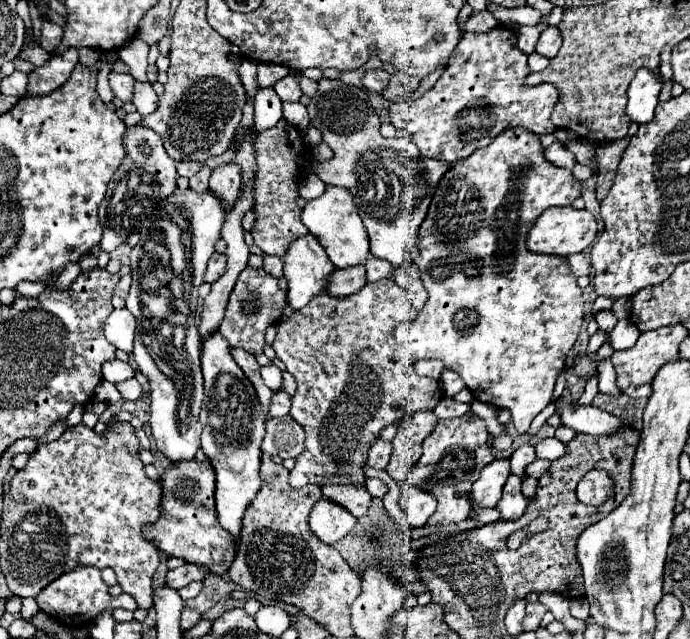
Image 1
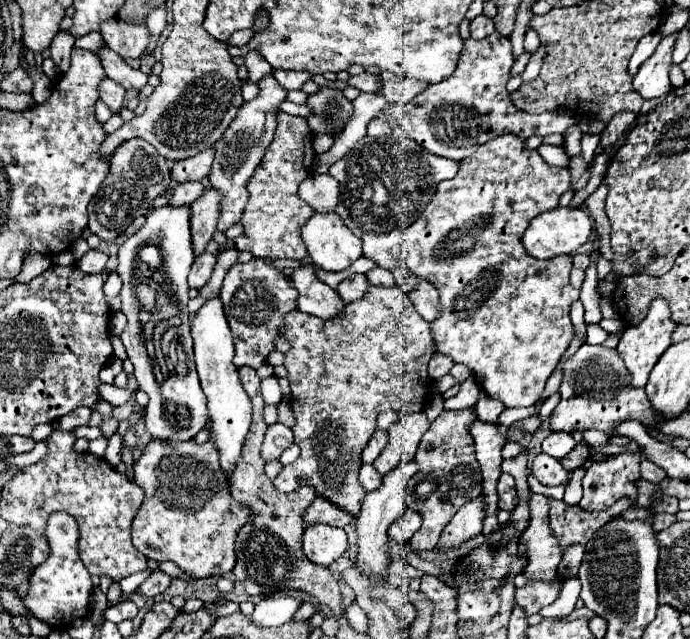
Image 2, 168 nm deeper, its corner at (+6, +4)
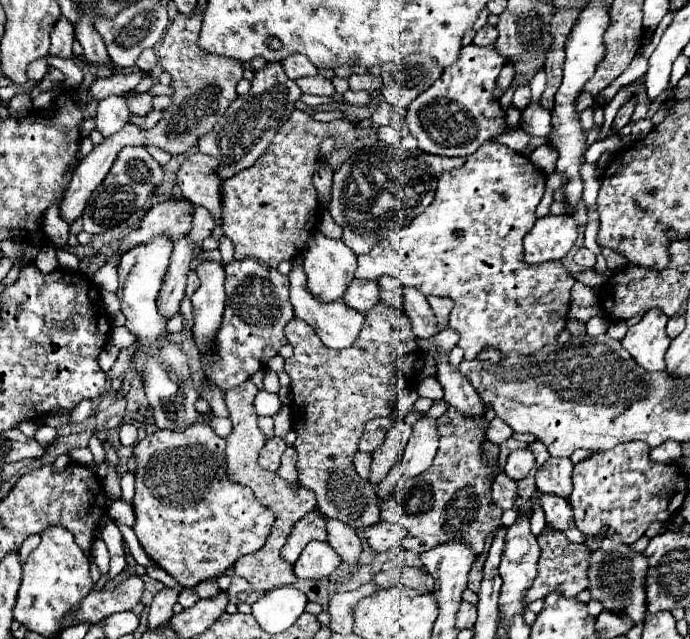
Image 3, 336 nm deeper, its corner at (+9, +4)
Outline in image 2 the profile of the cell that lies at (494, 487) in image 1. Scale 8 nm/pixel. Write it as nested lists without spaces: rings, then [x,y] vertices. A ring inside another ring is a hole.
[[[479,495],[477,499],[461,505],[461,509],[453,515],[449,525],[443,529],[437,547],[439,549],[449,549],[449,547],[455,547],[461,541],[481,533],[483,531],[483,521],[485,521],[483,495]]]

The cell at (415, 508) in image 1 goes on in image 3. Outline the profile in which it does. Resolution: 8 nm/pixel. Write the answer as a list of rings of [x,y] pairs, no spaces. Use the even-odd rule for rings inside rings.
[[[380,521],[380,523],[364,529],[364,535],[366,535],[366,541],[372,551],[384,553],[402,543],[402,539],[406,537],[406,529],[398,527],[394,523],[388,523],[388,521]]]

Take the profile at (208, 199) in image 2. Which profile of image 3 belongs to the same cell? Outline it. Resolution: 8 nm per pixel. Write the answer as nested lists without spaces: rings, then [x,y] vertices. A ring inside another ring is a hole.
[[[186,235],[186,239],[178,239],[178,243],[174,243],[170,265],[158,293],[158,313],[166,319],[172,319],[180,311],[190,261],[192,261],[192,243]]]

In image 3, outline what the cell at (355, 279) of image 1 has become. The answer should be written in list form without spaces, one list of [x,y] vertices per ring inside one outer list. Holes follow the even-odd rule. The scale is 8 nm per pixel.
[[[354,279],[354,283],[350,283],[342,301],[360,313],[366,313],[380,301],[380,287],[376,281]]]

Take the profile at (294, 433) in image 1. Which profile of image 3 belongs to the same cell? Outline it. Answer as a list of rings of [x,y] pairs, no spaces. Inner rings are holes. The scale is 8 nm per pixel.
[[[278,437],[268,439],[266,445],[260,451],[260,457],[258,457],[260,467],[266,469],[266,471],[274,471],[276,473],[278,467],[280,467],[280,457],[282,457],[284,449],[286,449],[286,443],[282,439],[278,439]]]

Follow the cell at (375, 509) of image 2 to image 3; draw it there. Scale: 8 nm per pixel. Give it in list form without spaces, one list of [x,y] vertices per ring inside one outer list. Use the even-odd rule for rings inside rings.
[[[422,415],[414,427],[412,427],[412,437],[406,447],[406,453],[402,461],[388,473],[388,477],[378,485],[378,497],[384,499],[388,497],[398,483],[416,477],[418,473],[426,471],[432,465],[432,459],[438,451],[438,423],[436,419],[428,419]]]

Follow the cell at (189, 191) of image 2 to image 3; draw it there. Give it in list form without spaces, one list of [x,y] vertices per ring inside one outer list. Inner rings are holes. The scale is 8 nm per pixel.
[[[168,199],[164,203],[156,203],[142,219],[138,231],[130,231],[120,239],[120,245],[116,249],[118,257],[122,257],[126,251],[148,243],[156,235],[166,235],[172,241],[182,239],[192,229],[192,215],[194,205],[188,199]]]

